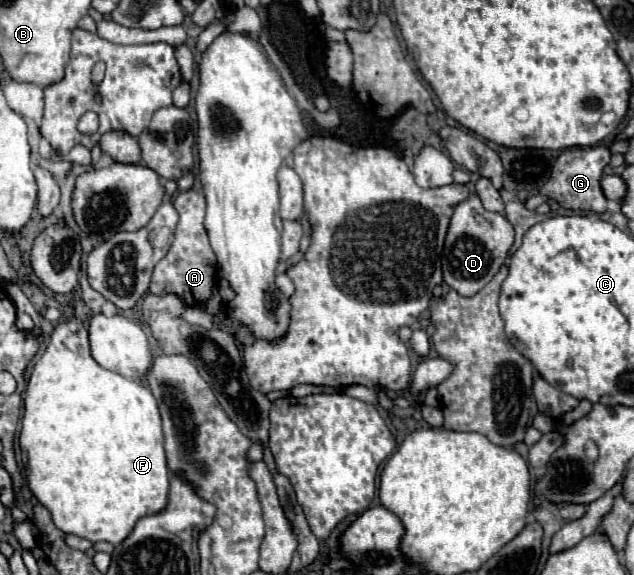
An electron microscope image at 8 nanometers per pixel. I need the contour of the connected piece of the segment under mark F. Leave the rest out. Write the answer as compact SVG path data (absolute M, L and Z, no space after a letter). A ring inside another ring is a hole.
M71 316L65 318L63 322L59 322L51 334L51 340L43 352L43 356L35 362L27 390L25 390L25 412L23 412L23 420L21 420L21 433L19 436L19 446L21 450L23 471L31 492L37 496L37 500L51 512L51 518L55 522L55 526L59 530L63 530L65 534L75 534L81 538L95 542L111 542L111 544L121 544L131 532L133 526L137 524L139 518L143 516L151 516L157 514L161 510L165 510L167 506L167 496L169 496L169 468L167 468L167 456L165 456L165 448L163 448L163 430L161 430L161 414L159 414L159 406L157 400L153 398L151 390L148 388L146 376L144 380L129 380L117 372L105 370L101 368L93 356L91 356L91 348L89 348L89 332L87 332L87 322Z

